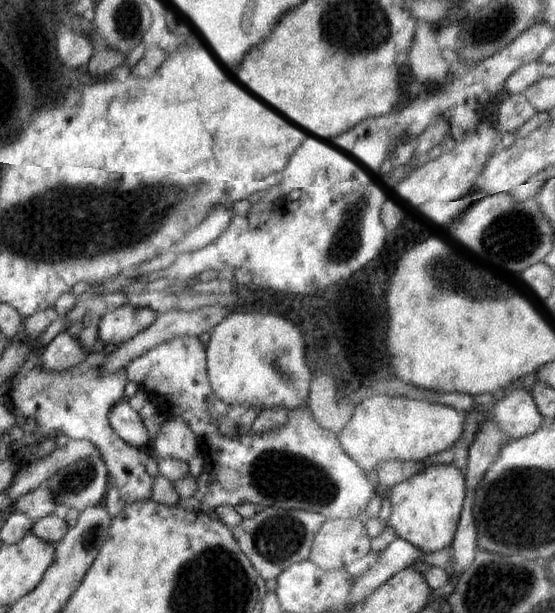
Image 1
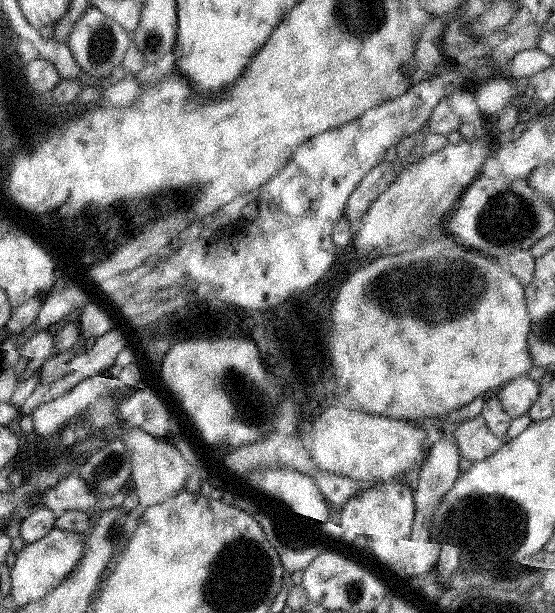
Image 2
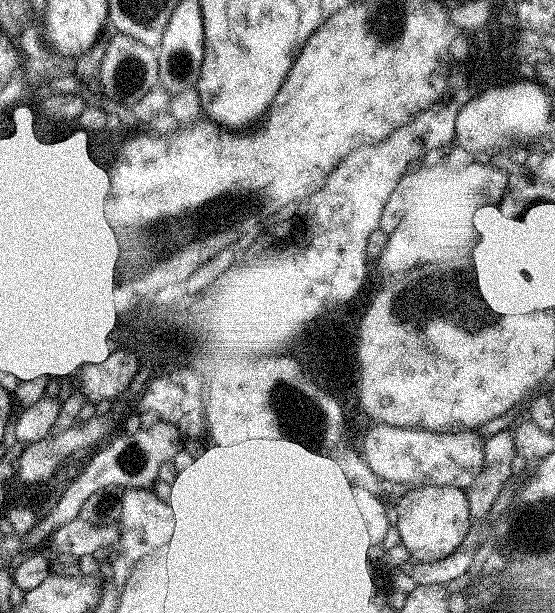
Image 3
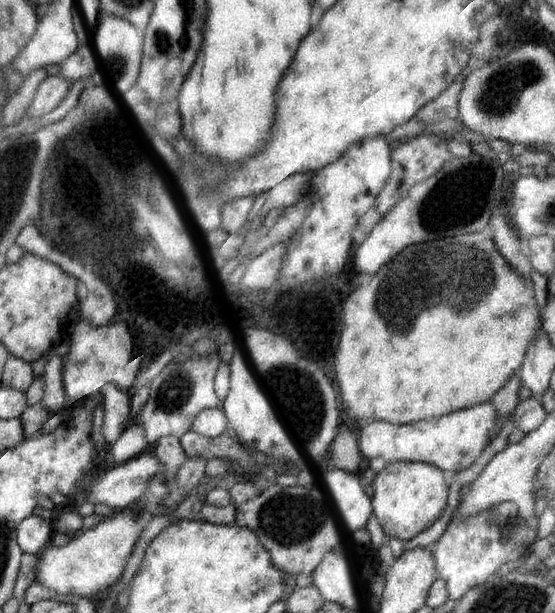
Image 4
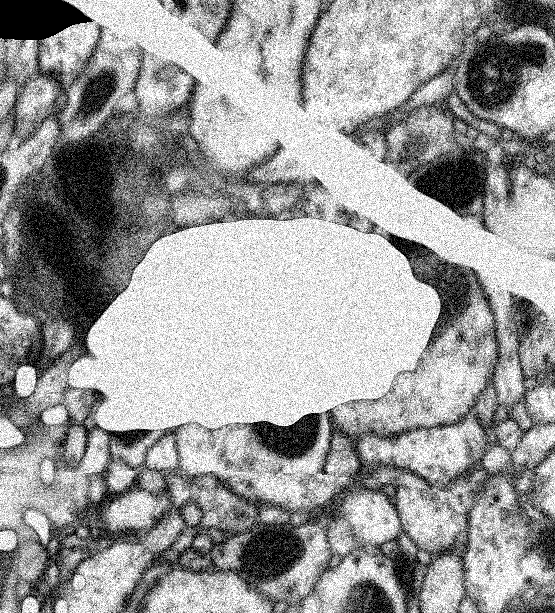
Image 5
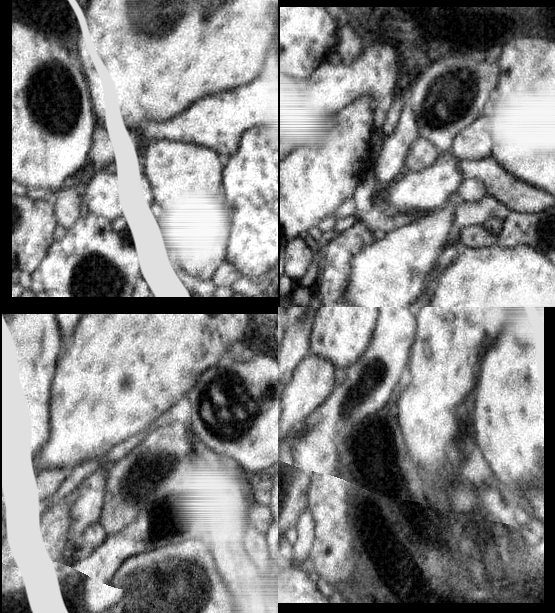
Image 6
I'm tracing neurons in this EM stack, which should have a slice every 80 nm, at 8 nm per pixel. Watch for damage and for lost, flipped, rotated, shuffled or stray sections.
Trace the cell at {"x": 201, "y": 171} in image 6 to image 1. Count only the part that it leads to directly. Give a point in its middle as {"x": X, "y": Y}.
{"x": 427, "y": 508}

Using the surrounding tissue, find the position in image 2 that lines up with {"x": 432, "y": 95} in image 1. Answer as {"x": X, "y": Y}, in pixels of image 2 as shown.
{"x": 431, "y": 86}

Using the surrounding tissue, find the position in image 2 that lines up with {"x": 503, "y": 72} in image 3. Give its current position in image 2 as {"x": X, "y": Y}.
{"x": 484, "y": 58}

